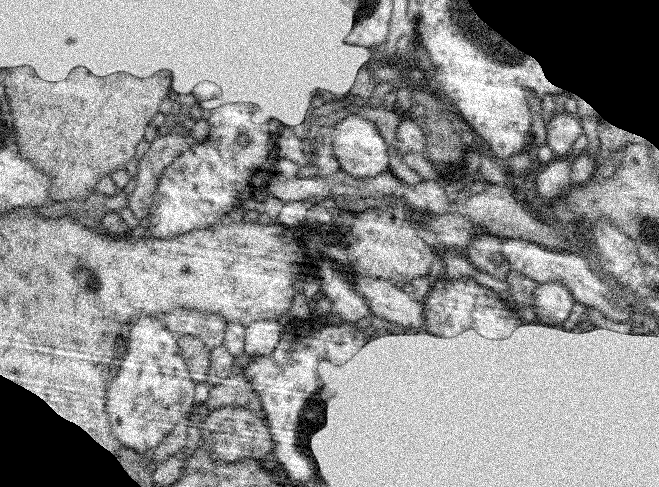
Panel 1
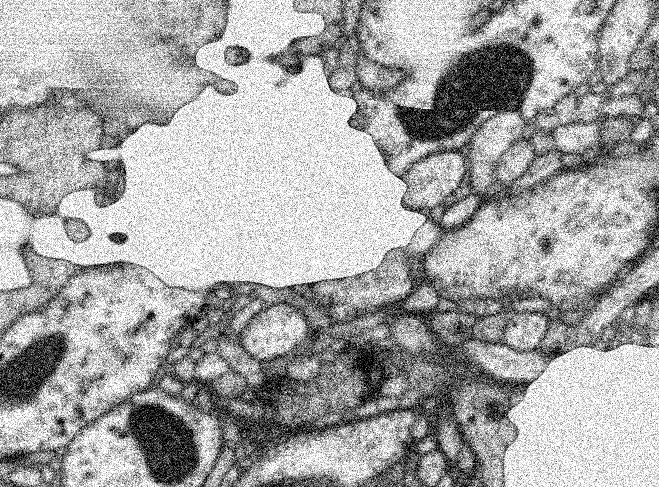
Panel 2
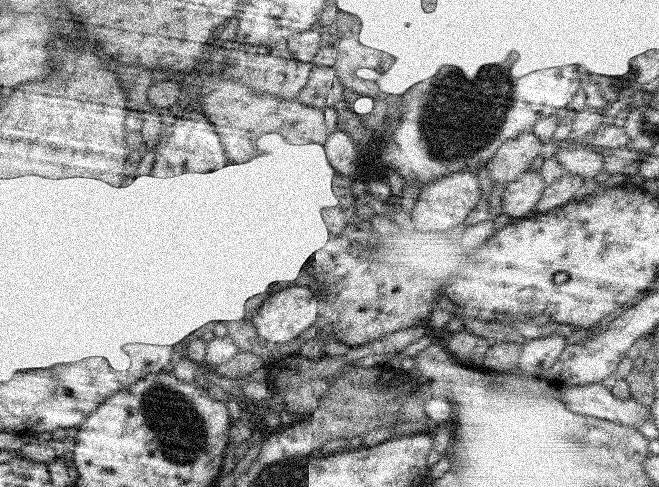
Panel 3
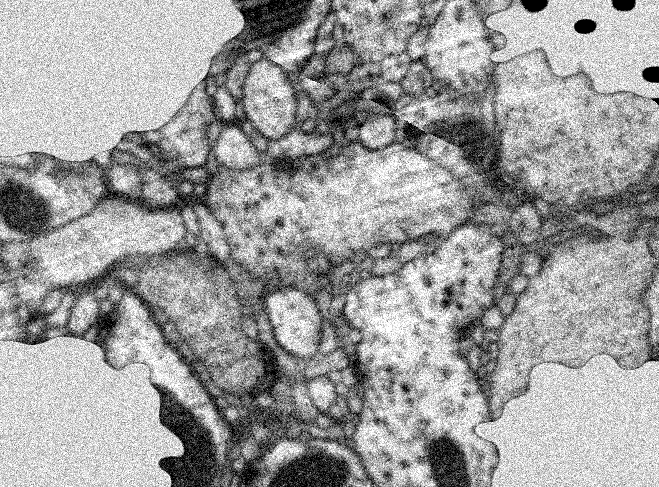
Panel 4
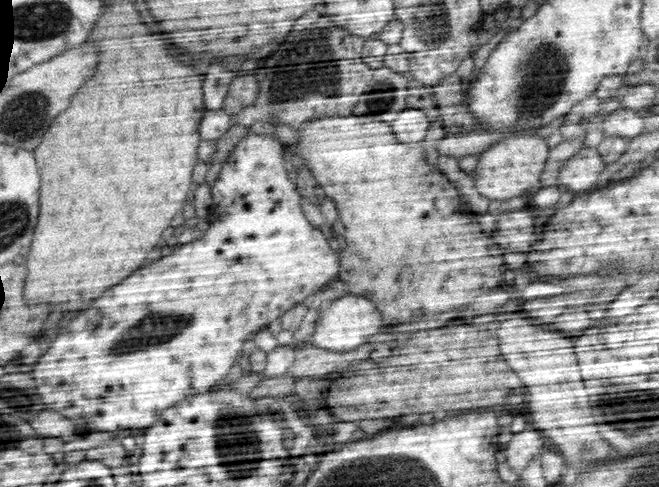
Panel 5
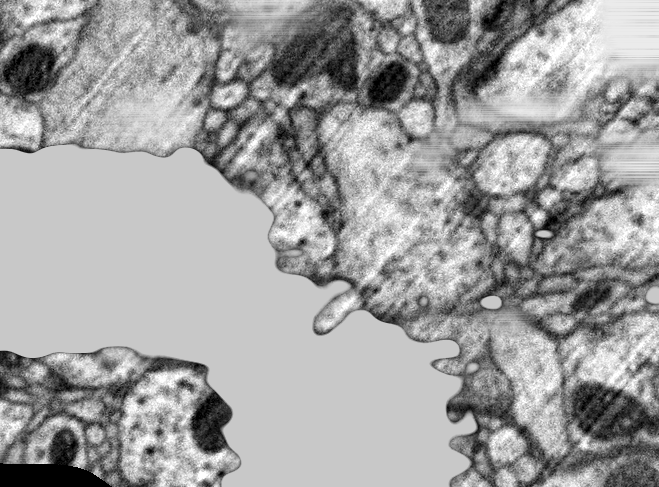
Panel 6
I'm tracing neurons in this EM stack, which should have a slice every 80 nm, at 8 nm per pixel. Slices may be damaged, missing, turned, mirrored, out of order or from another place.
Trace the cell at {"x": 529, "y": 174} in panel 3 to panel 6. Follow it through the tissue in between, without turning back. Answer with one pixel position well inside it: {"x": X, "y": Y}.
{"x": 577, "y": 177}

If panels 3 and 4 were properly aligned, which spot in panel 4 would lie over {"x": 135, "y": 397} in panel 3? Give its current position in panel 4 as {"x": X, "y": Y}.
{"x": 356, "y": 481}

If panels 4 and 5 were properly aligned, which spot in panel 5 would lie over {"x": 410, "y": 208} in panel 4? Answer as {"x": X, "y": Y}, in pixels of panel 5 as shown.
{"x": 335, "y": 163}

